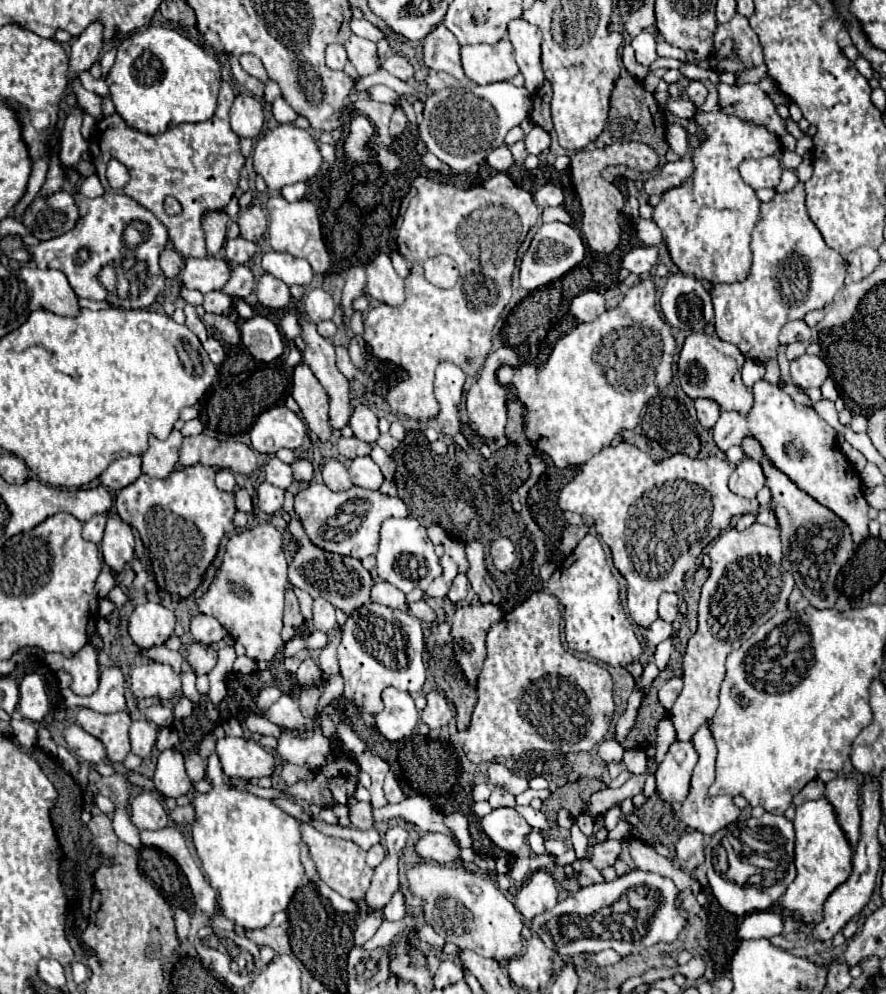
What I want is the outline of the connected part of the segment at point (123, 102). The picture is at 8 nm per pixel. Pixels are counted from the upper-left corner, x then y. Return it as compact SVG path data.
M149 26L119 44L115 64L107 72L105 82L115 110L127 126L145 134L161 134L183 122L209 120L217 108L221 74L219 62L201 46L177 30Z

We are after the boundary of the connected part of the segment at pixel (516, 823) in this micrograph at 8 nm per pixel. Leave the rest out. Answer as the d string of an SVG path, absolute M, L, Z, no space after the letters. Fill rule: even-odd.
M495 808L491 814L481 818L483 832L511 856L529 856L531 846L527 836L531 826L527 820L515 812L515 808Z

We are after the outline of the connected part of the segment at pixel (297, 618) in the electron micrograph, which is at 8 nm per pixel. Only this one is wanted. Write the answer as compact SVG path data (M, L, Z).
M287 588L287 590L285 590L285 614L283 614L283 624L285 624L285 626L293 626L293 628L303 626L303 618L301 618L301 614L299 614L297 596L295 596L293 588Z

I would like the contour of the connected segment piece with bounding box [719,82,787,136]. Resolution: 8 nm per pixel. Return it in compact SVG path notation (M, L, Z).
M723 82L723 90L719 90L719 100L725 114L753 118L753 122L765 122L765 126L769 126L769 130L773 130L777 136L787 134L785 120L777 114L777 106L757 84L731 86Z

